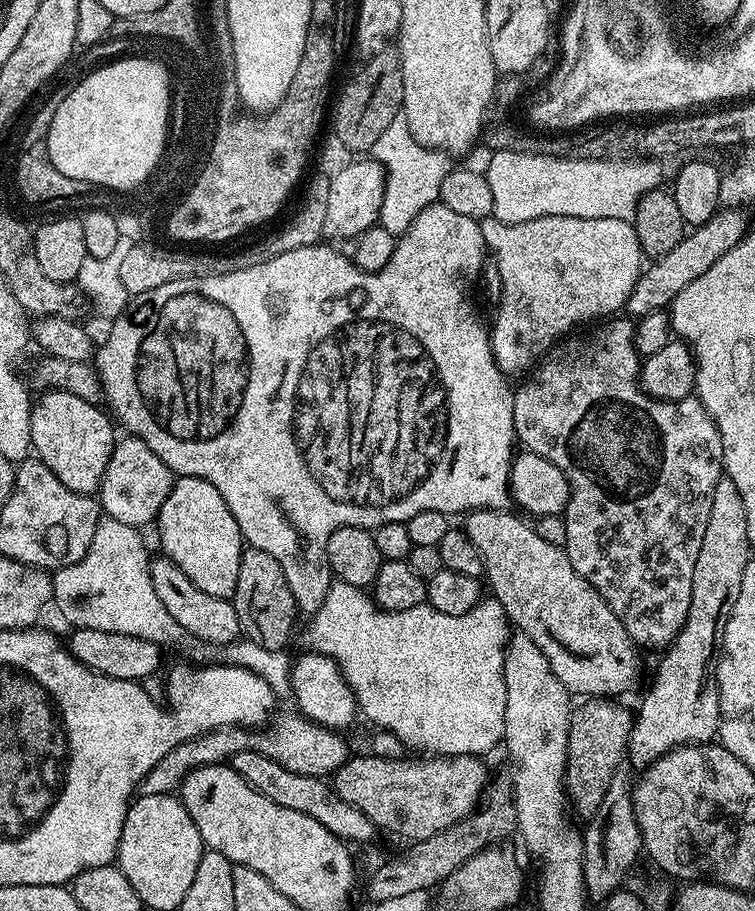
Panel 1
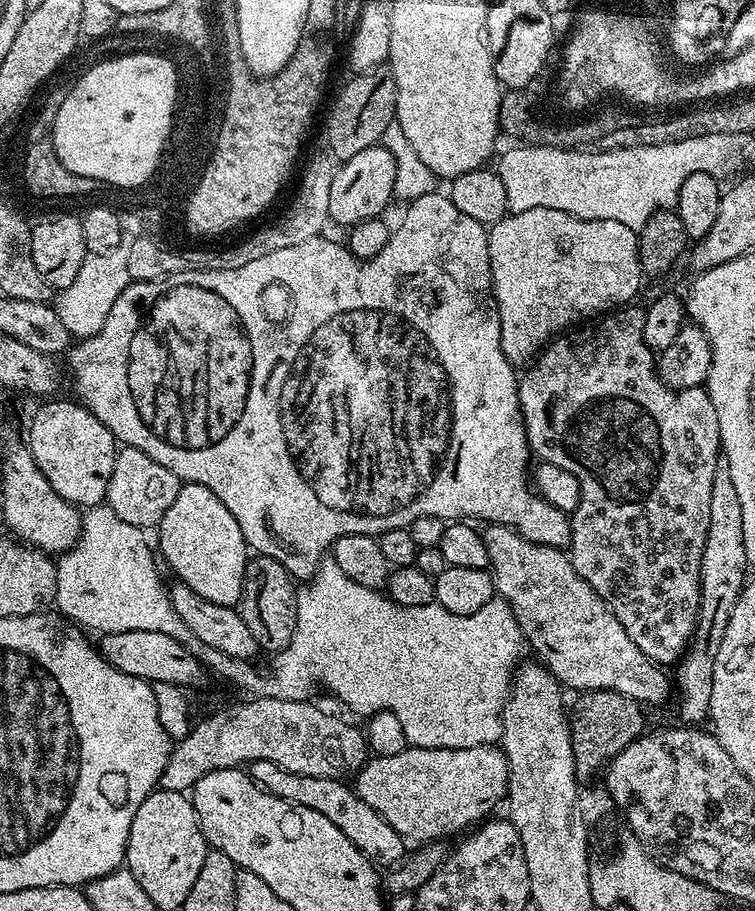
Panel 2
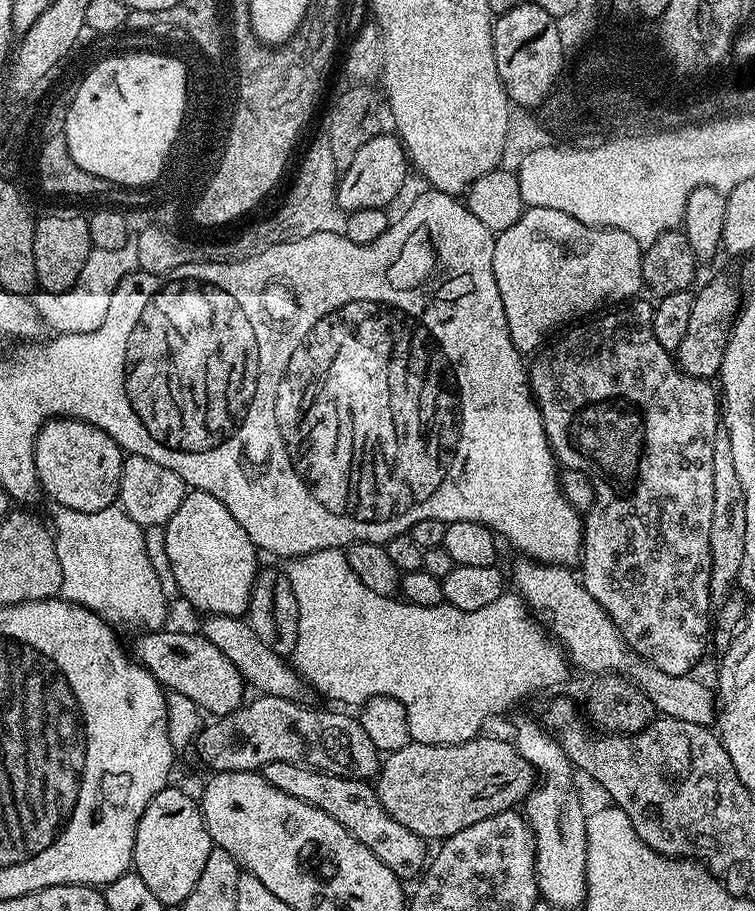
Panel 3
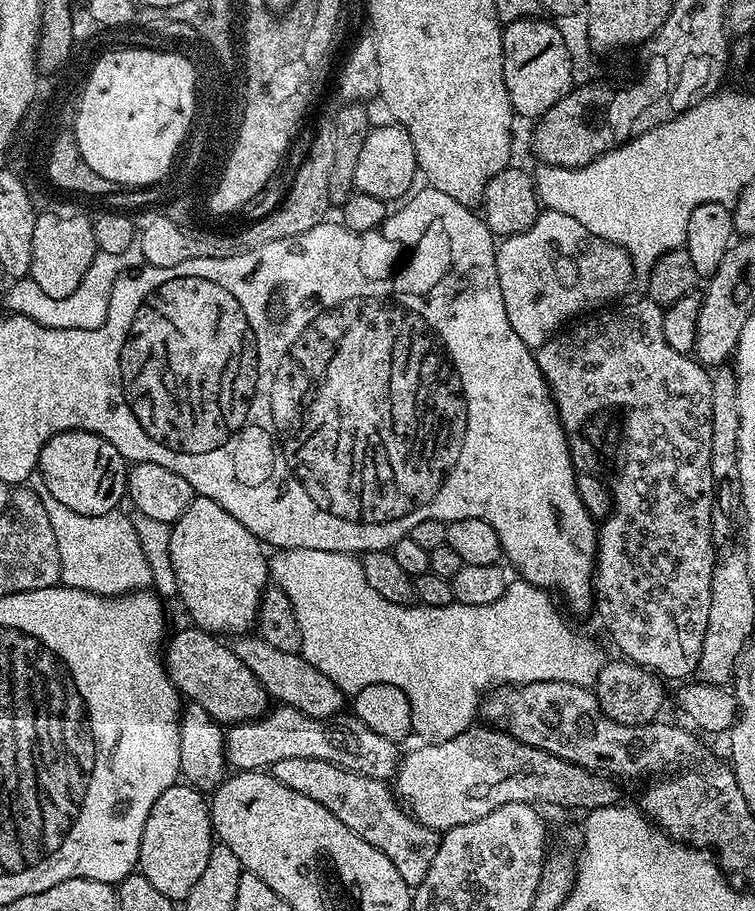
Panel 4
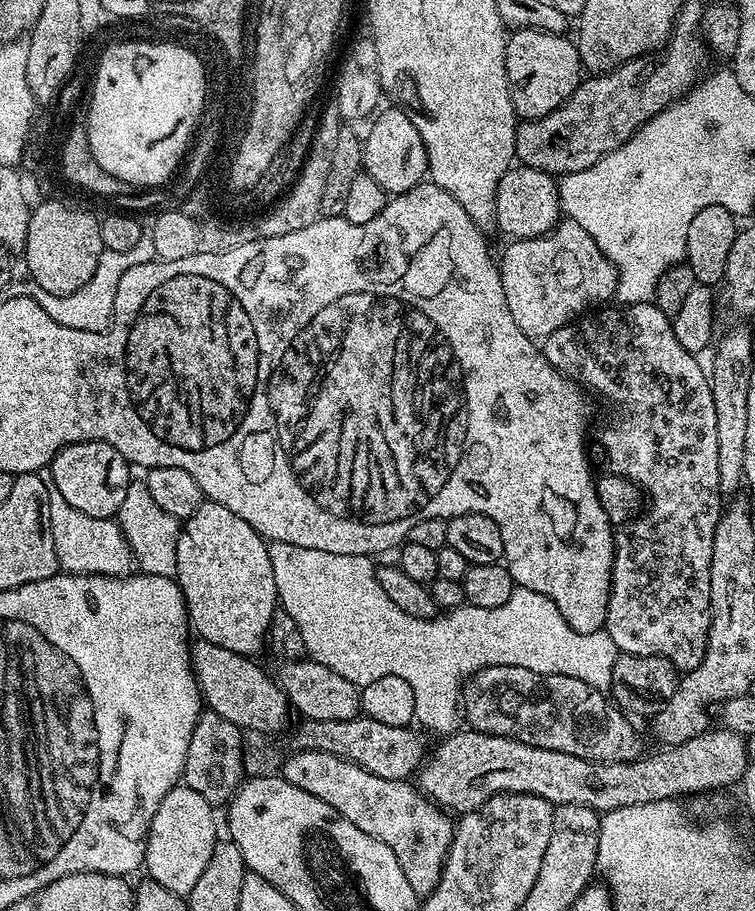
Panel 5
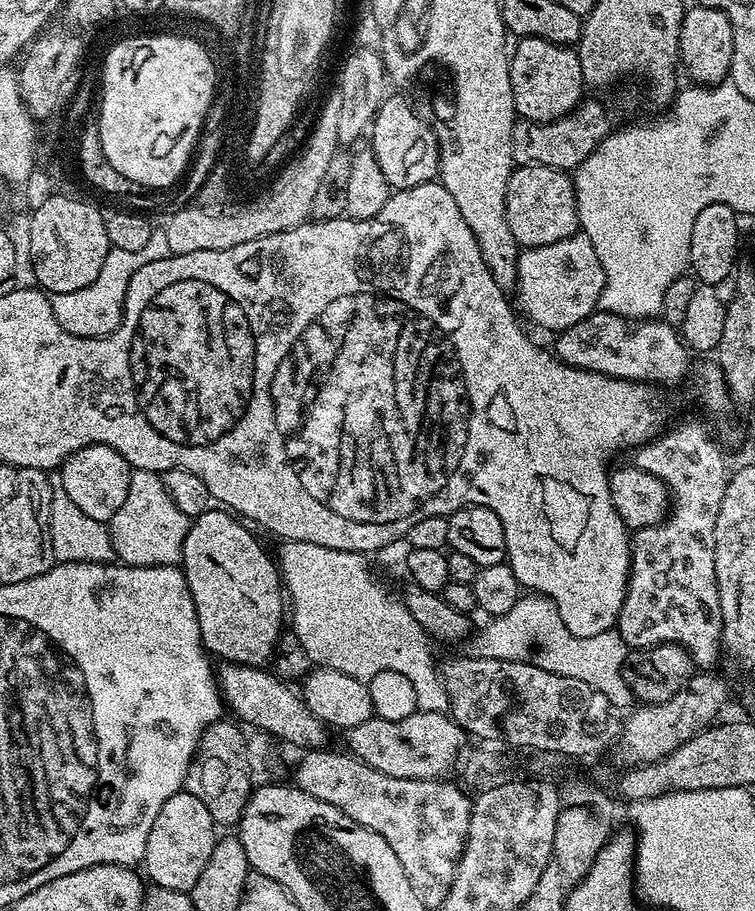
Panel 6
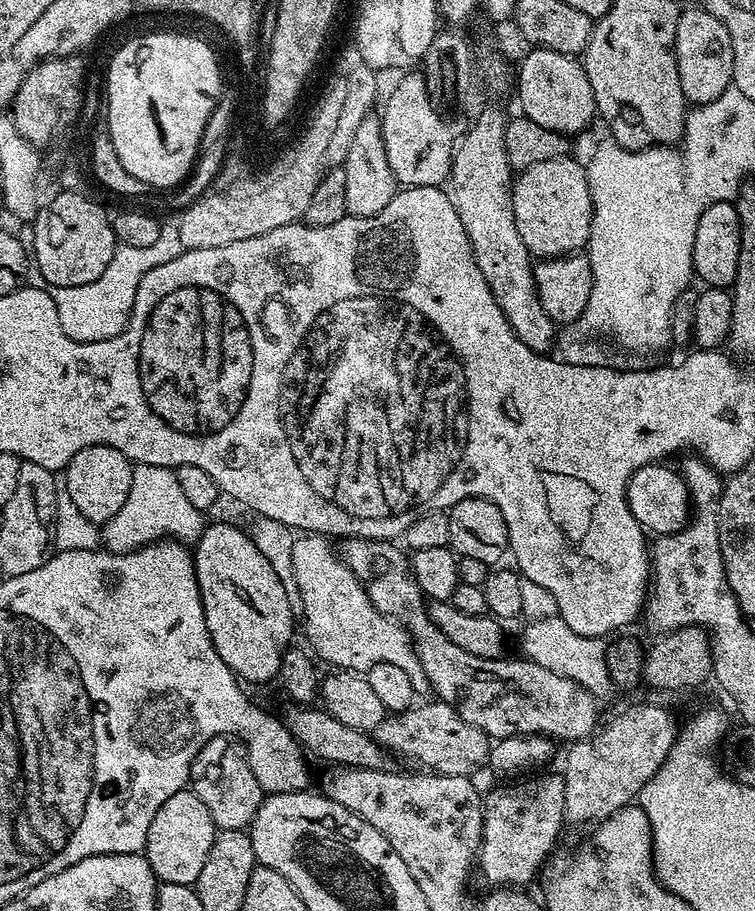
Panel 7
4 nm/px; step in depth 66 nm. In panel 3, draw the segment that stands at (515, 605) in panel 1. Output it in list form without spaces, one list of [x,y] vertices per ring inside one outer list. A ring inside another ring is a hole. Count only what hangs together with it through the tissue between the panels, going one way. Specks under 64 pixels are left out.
[[[520,558],[517,561],[517,564],[512,568],[512,576],[510,572],[511,583],[512,580],[516,583],[515,591],[523,596],[525,604],[538,617],[539,623],[555,637],[560,647],[564,649],[573,669],[581,668],[584,672],[592,672],[591,674],[615,674],[624,677],[638,690],[642,690],[642,694],[646,694],[646,698],[650,698],[653,709],[660,716],[669,716],[682,722],[694,722],[705,726],[711,725],[717,719],[717,693],[711,687],[708,689],[702,681],[695,680],[695,675],[671,676],[666,674],[666,670],[658,670],[658,666],[643,660],[624,641],[618,626],[614,626],[614,622],[606,614],[606,610],[602,610],[602,606],[598,606],[598,602],[594,602],[594,598],[590,598],[584,581],[575,571],[559,564],[540,564],[537,560],[527,558]]]

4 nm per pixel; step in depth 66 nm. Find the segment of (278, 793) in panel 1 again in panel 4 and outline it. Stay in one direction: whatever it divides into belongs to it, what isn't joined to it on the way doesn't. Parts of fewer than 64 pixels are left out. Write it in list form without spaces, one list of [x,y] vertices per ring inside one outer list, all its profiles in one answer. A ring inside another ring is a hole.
[[[282,758],[282,762],[274,762],[270,765],[270,774],[278,782],[282,782],[282,786],[290,786],[290,790],[298,790],[298,794],[306,794],[310,798],[314,798],[314,802],[318,802],[318,806],[326,806],[326,810],[330,810],[330,814],[334,814],[334,818],[338,818],[342,822],[342,826],[350,826],[350,830],[354,830],[354,834],[358,834],[358,838],[362,838],[366,842],[370,842],[370,846],[382,850],[382,854],[386,854],[386,858],[390,858],[390,862],[394,862],[394,870],[398,870],[402,874],[402,878],[408,883],[409,888],[415,890],[426,878],[430,864],[438,853],[441,837],[436,830],[423,825],[412,816],[411,812],[405,810],[400,800],[397,799],[395,791],[385,781],[375,780],[369,776],[339,768],[330,762],[322,762],[318,758]]]

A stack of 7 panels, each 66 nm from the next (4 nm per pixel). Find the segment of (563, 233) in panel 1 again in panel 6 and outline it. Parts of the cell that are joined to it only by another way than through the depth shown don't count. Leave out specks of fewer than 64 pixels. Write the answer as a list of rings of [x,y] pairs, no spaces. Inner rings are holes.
[[[577,234],[550,246],[523,249],[518,258],[514,294],[520,298],[521,313],[524,311],[538,327],[559,334],[597,311],[605,282],[602,262],[598,262],[590,238]]]

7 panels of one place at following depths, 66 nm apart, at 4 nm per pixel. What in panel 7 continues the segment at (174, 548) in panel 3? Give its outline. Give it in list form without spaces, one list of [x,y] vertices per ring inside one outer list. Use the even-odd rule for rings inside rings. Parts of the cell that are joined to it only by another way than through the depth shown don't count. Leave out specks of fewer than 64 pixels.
[[[212,523],[196,541],[192,561],[206,614],[206,630],[210,630],[218,658],[222,658],[241,681],[249,680],[252,684],[275,681],[284,653],[293,643],[294,619],[285,587],[270,562],[247,531],[232,524]]]

